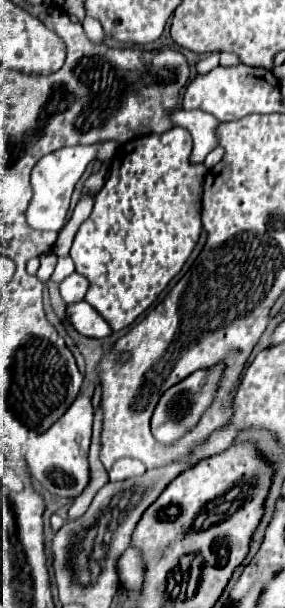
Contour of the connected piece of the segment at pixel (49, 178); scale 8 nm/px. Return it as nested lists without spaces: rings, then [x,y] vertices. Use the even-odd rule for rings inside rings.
[[[103,141],[97,145],[89,145],[89,147],[61,147],[49,155],[45,155],[31,171],[33,197],[25,211],[27,225],[33,229],[41,229],[41,231],[59,231],[63,227],[63,221],[65,221],[65,215],[69,209],[69,199],[71,199],[73,187],[79,181],[79,177],[83,175],[89,161],[91,159],[111,161],[117,147],[119,145],[115,141]]]

